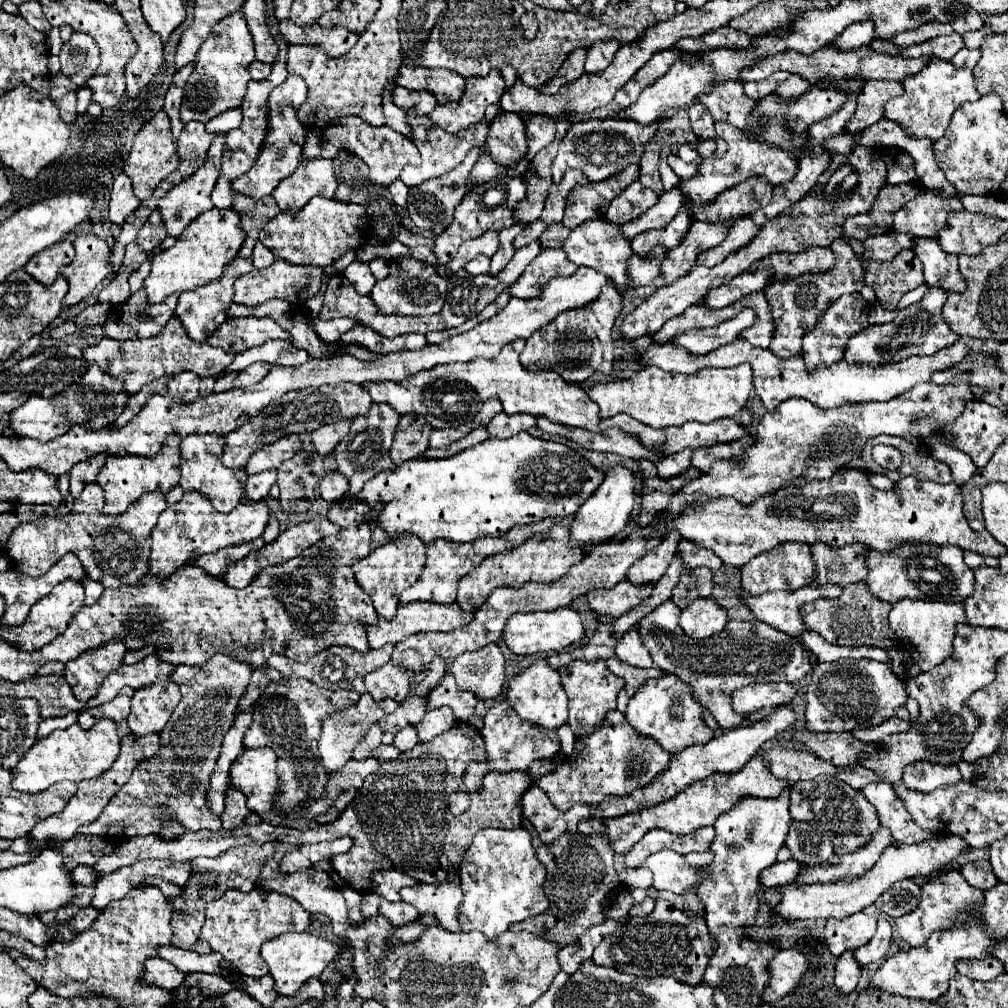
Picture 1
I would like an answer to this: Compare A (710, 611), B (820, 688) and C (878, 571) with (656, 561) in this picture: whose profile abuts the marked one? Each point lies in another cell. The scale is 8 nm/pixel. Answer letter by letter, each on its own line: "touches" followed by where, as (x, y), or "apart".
A: apart
B: apart
C: apart

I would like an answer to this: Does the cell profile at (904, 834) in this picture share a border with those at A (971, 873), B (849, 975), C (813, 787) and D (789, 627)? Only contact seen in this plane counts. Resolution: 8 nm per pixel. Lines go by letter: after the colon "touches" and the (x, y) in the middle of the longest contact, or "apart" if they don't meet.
A: apart
B: apart
C: touches (871, 804)
D: apart

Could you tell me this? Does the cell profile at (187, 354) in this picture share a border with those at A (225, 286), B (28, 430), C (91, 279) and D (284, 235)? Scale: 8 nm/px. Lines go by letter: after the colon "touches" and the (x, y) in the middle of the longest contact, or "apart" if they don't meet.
A: touches (186, 331)
B: touches (110, 376)
C: apart
D: apart

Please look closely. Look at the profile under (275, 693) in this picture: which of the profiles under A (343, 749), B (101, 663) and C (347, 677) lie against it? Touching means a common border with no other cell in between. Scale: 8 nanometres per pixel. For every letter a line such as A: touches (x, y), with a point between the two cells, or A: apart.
A: touches (320, 733)
B: apart
C: touches (331, 689)

